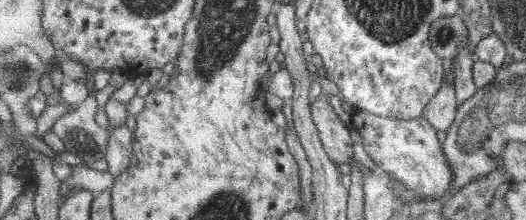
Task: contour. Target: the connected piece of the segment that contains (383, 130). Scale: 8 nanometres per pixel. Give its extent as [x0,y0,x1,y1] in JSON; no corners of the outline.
[351,109,454,203]

